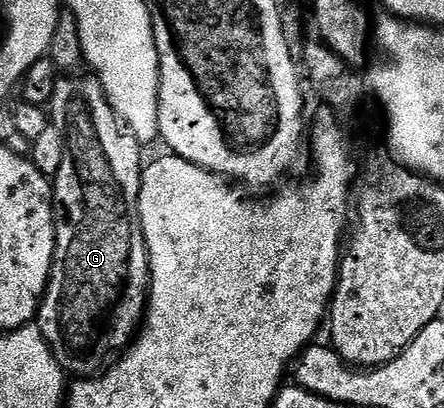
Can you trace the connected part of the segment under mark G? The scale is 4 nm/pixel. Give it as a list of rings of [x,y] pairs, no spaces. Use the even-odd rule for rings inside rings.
[[[71,76],[71,78],[64,81],[62,84],[56,86],[55,91],[53,92],[53,96],[51,97],[51,101],[49,103],[49,118],[54,125],[58,126],[60,130],[63,131],[63,139],[65,140],[65,144],[67,145],[67,151],[65,152],[65,160],[61,162],[61,168],[58,172],[55,173],[55,177],[53,179],[53,201],[55,204],[55,251],[53,252],[53,266],[51,268],[51,275],[49,276],[49,284],[47,285],[47,291],[45,292],[45,296],[41,300],[41,304],[39,305],[39,312],[37,315],[37,325],[39,331],[43,333],[43,338],[46,340],[48,346],[50,346],[51,351],[53,352],[53,356],[59,362],[59,366],[62,370],[64,370],[68,375],[71,376],[94,376],[100,371],[104,369],[114,359],[116,356],[123,353],[124,350],[127,349],[128,346],[131,345],[135,340],[135,335],[139,333],[141,329],[141,323],[145,317],[145,311],[147,309],[147,304],[149,301],[149,283],[151,281],[151,265],[147,263],[147,241],[143,238],[143,229],[141,228],[141,224],[139,223],[139,188],[141,186],[141,180],[143,179],[143,172],[145,169],[145,157],[143,158],[143,150],[144,147],[138,142],[136,138],[131,135],[130,130],[127,129],[126,126],[123,125],[122,122],[119,121],[117,115],[115,115],[115,109],[109,104],[109,100],[105,96],[105,92],[103,91],[103,85],[99,83],[98,78],[94,76],[88,76],[88,78],[75,78],[79,76]]]

